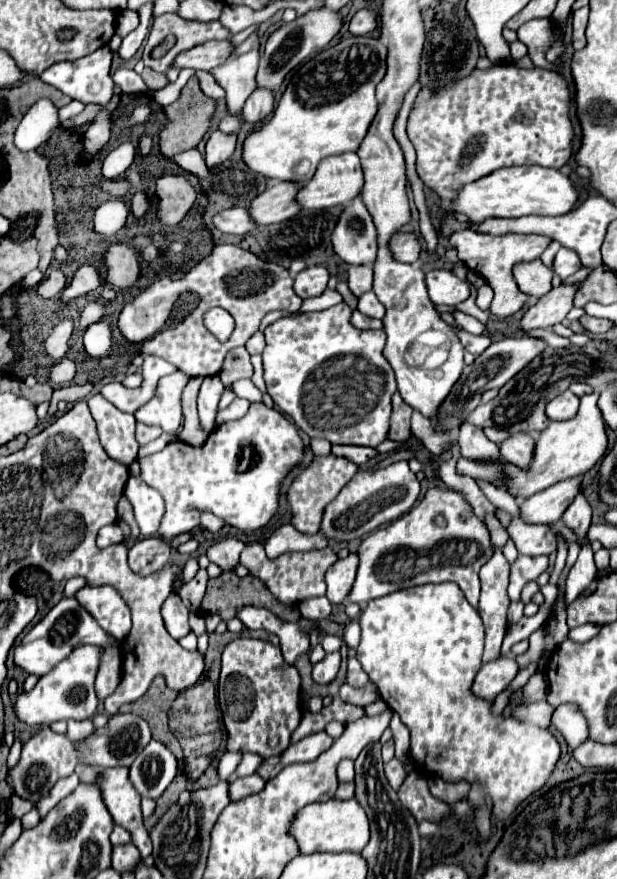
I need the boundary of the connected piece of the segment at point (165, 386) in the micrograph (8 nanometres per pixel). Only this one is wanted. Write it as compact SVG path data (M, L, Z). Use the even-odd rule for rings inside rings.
M180 370L160 378L158 394L136 412L136 420L148 426L160 426L166 434L176 434L182 424L180 392L186 386L188 376Z

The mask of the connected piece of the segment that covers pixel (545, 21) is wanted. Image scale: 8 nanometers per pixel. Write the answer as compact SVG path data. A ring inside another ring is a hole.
M536 18L526 22L518 28L518 40L528 46L528 56L532 62L540 68L558 72L558 69L551 69L552 64L546 62L546 52L562 38L562 24L558 24L552 18Z

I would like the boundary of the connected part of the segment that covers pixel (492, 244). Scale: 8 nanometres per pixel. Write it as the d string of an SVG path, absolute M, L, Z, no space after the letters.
M462 230L462 232L454 232L450 236L450 244L452 248L456 248L458 258L472 270L478 272L494 290L494 300L490 304L490 314L496 318L508 318L512 314L516 314L518 310L524 308L524 304L528 304L530 296L526 296L514 276L512 276L512 266L514 262L520 260L534 260L540 258L540 254L546 250L550 238L540 236L540 234L502 234L502 236L492 236L492 234L480 234L474 230Z

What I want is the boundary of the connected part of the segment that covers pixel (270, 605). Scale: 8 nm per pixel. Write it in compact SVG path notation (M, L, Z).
M222 572L218 578L208 580L206 596L202 600L202 606L206 606L206 612L210 612L212 602L214 602L214 612L218 612L222 620L234 618L238 612L238 606L246 606L246 604L266 608L278 614L286 622L296 622L300 618L298 606L292 608L276 602L276 598L270 594L264 582L260 582L254 576L240 578L234 572Z

